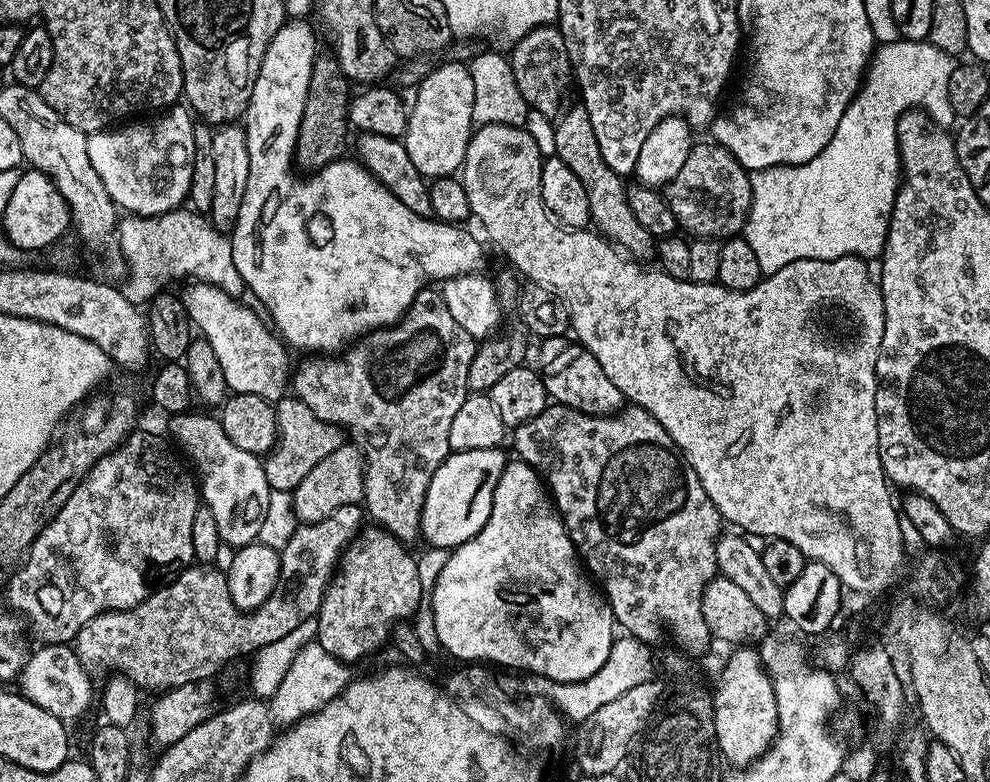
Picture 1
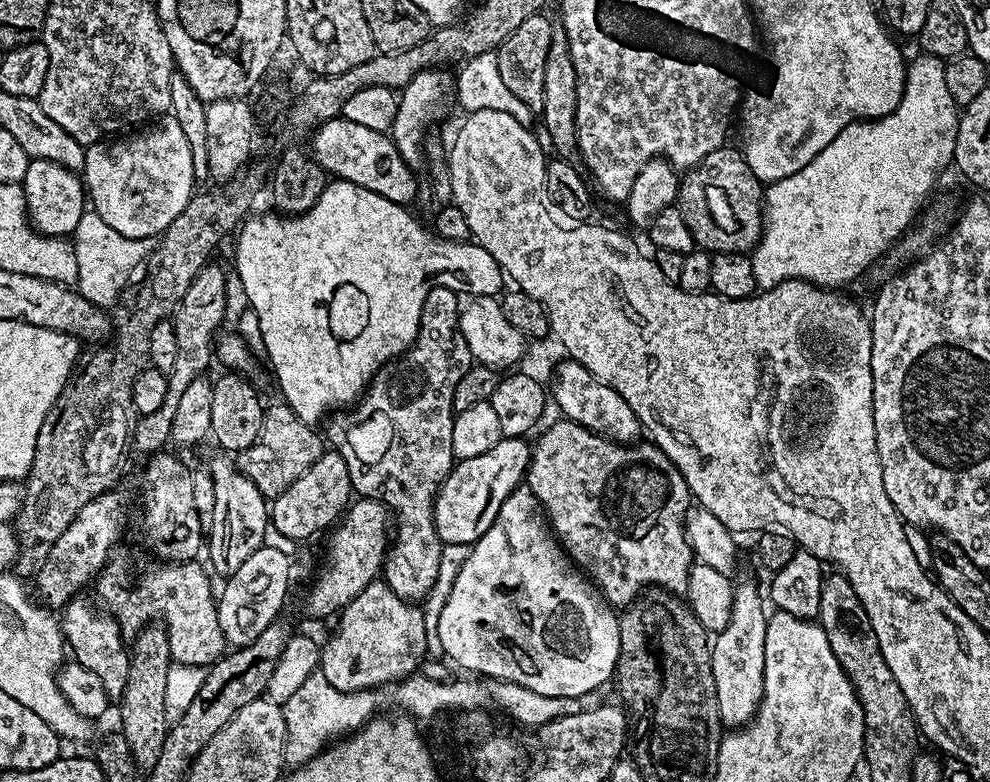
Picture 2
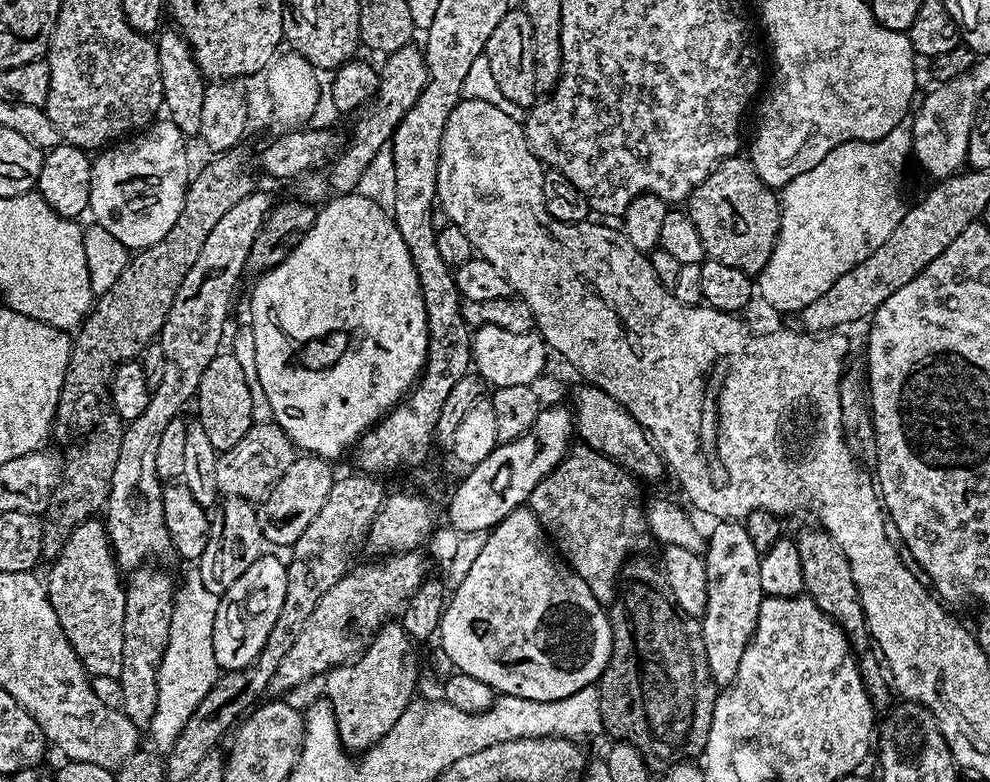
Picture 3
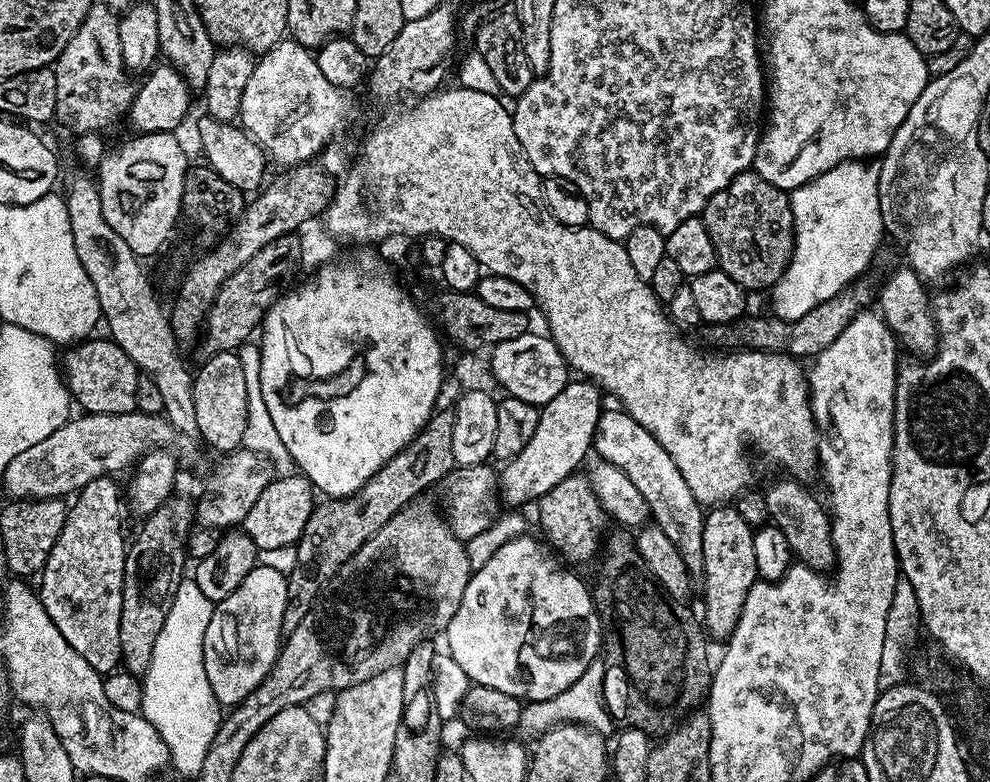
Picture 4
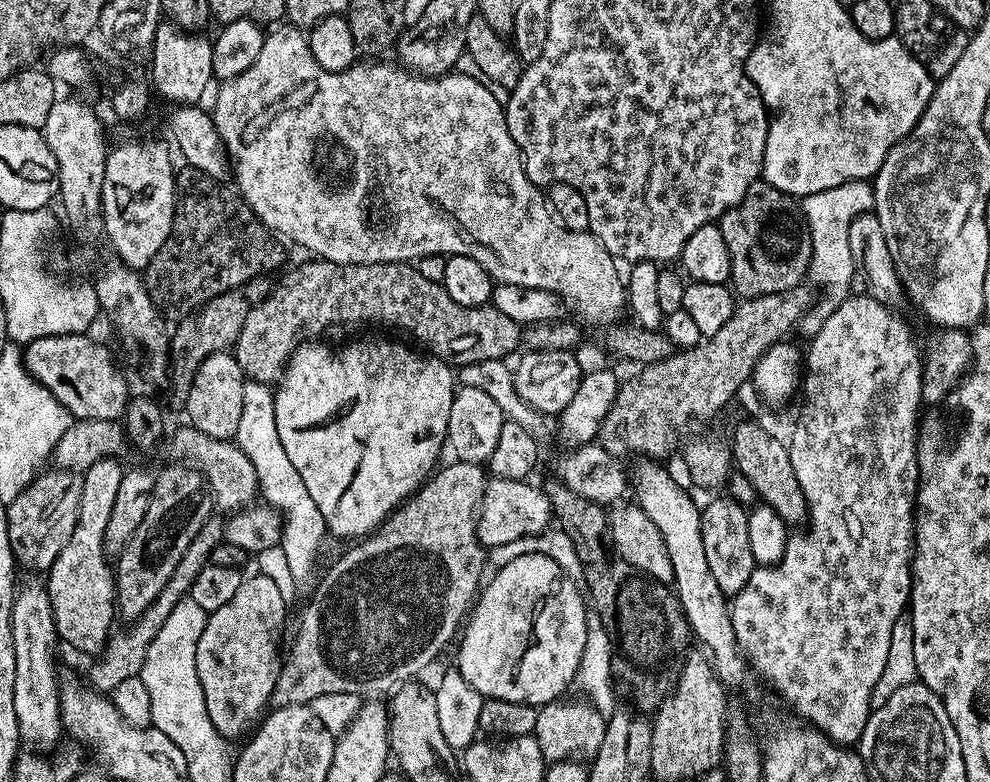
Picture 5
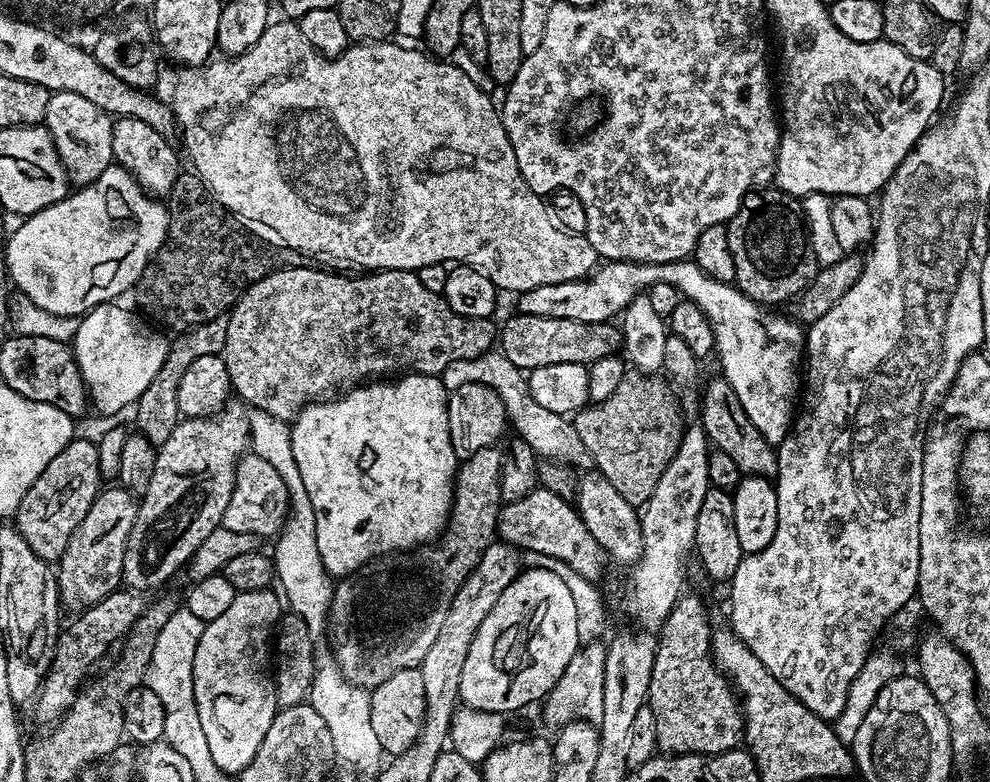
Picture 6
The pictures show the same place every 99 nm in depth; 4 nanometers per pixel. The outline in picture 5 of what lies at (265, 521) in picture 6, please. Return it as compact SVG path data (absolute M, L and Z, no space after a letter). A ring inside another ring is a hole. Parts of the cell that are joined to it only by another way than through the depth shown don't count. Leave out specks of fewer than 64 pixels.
M183 426L172 440L172 457L176 462L191 464L197 468L208 482L209 491L217 509L224 514L241 511L257 499L260 492L260 479L250 458L232 440L219 440L202 434L202 430Z

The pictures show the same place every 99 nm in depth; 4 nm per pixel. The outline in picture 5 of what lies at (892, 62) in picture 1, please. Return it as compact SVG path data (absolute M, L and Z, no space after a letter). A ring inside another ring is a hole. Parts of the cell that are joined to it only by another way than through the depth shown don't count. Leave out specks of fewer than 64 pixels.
M851 180L842 186L834 186L825 192L810 197L812 213L806 216L808 233L812 239L812 261L808 267L808 276L813 285L824 287L824 308L813 306L800 319L798 332L805 338L818 334L818 330L830 318L837 306L849 295L848 287L852 284L852 275L857 275L858 265L850 254L850 222L863 212L871 212L874 208L874 188L867 180Z

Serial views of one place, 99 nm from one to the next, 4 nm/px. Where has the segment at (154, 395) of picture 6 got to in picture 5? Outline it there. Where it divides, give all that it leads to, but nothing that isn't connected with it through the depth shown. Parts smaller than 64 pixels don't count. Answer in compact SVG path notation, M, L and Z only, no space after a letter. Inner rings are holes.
M267 275L256 276L243 287L210 298L210 302L206 302L196 312L185 316L171 329L168 378L176 402L182 402L187 398L198 366L202 366L202 362L206 362L210 354L227 352L235 345L238 334L242 334L242 322L246 322L246 314L250 314L252 305L260 303L268 296L270 291L270 280L269 284L268 280Z

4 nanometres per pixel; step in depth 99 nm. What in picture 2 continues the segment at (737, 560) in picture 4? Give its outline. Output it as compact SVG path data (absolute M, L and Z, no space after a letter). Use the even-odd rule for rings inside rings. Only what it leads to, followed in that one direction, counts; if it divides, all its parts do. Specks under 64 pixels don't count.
M744 580L737 583L734 588L734 602L732 603L732 613L728 619L728 625L715 633L711 641L712 649L712 673L714 674L714 686L718 694L718 714L721 725L743 726L751 720L752 715L758 710L762 700L762 690L764 689L764 655L766 654L766 626L768 625L769 613L764 612L766 600L760 597L760 592L751 584Z

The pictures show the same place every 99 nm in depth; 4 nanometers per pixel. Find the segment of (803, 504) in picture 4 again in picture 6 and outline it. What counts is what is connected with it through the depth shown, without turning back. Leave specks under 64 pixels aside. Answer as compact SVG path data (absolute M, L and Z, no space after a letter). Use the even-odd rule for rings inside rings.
M716 378L702 388L702 395L698 400L700 417L698 423L704 430L705 436L722 454L727 454L738 466L744 476L775 477L776 448L768 443L762 434L754 427L754 422L746 418L746 410L742 410L742 402L738 402L738 394L734 394L734 386L723 378Z

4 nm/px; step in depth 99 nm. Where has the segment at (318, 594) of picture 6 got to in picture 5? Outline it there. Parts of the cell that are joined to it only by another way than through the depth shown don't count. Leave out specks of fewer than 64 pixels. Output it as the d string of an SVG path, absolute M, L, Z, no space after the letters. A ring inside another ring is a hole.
M257 380L245 383L242 390L242 419L238 422L234 443L253 463L260 479L263 499L280 512L282 527L279 545L286 554L294 582L298 586L311 585L318 576L316 559L326 537L324 519L322 510L318 510L314 498L310 498L310 490L306 490L306 482L302 482L302 474L298 474L290 463L282 446L282 438L278 438L278 422L274 422L274 392L269 385Z

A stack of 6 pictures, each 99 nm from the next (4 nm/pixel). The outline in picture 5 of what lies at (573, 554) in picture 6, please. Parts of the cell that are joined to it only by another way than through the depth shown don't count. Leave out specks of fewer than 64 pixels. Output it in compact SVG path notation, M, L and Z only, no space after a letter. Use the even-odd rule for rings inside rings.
M489 479L476 518L476 533L485 549L505 545L524 535L538 535L553 523L548 495L528 480Z

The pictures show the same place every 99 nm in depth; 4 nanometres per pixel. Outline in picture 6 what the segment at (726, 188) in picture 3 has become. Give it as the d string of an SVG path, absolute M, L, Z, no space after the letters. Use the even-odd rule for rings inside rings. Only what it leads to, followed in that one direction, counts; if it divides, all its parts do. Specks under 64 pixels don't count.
M769 186L749 192L738 214L726 225L730 254L734 254L735 287L757 304L773 306L795 301L816 277L818 261L800 204L803 203L789 192Z

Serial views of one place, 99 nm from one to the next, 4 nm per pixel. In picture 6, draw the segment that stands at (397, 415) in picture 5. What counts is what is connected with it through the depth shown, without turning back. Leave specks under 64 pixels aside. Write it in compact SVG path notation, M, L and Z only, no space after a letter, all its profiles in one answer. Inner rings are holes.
M410 372L397 375L387 382L365 382L353 386L339 398L332 398L327 402L310 403L291 421L294 460L298 462L298 474L302 474L302 486L306 486L306 494L310 494L310 506L314 510L318 534L318 554L329 576L347 578L379 557L395 553L397 550L412 550L417 546L427 545L441 535L442 529L447 525L448 514L452 511L452 489L458 471L458 457L450 442L449 395L440 376L424 376L421 372Z

